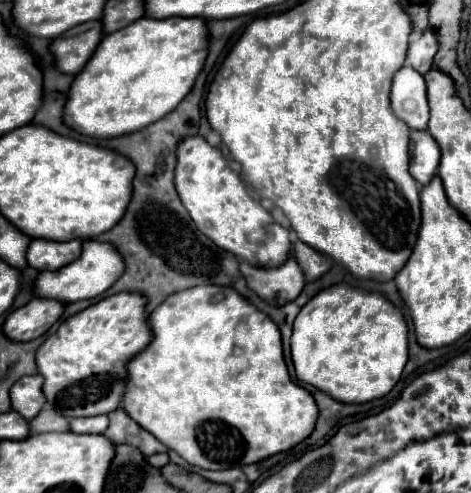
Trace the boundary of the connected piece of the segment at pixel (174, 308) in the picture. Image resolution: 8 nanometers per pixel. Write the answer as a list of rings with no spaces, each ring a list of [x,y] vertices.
[[[196,286],[196,288],[188,288],[188,290],[180,290],[172,296],[168,296],[152,314],[150,314],[150,326],[154,332],[154,340],[148,344],[146,350],[142,350],[136,358],[132,358],[128,362],[128,388],[122,400],[124,410],[128,410],[128,414],[146,430],[150,430],[156,438],[160,438],[160,442],[164,442],[166,446],[170,446],[170,450],[176,450],[188,464],[200,466],[200,468],[208,468],[208,470],[226,470],[226,468],[240,468],[246,464],[254,464],[260,460],[266,460],[274,454],[286,452],[290,448],[294,448],[298,442],[306,440],[316,426],[316,418],[318,418],[318,406],[314,396],[302,388],[296,386],[288,374],[286,362],[284,362],[284,354],[282,354],[282,340],[280,340],[280,330],[278,326],[272,322],[272,318],[268,314],[264,314],[262,310],[258,310],[254,304],[250,304],[244,296],[240,296],[234,288],[230,286]]]

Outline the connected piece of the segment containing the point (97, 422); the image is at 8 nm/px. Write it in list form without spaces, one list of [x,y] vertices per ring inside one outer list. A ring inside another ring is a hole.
[[[92,416],[92,418],[72,418],[70,430],[76,434],[102,434],[108,428],[108,416]]]

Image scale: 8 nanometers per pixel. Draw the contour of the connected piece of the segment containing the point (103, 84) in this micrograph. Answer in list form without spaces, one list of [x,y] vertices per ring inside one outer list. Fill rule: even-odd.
[[[140,18],[116,34],[106,34],[70,86],[64,124],[96,140],[144,130],[174,110],[190,92],[206,54],[208,30],[200,18]]]

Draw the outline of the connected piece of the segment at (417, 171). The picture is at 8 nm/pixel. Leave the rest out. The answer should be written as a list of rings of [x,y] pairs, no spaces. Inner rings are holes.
[[[426,130],[410,132],[410,174],[426,186],[438,168],[440,150],[436,140]]]

